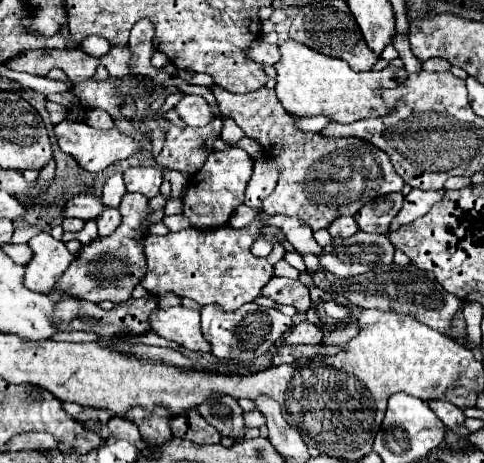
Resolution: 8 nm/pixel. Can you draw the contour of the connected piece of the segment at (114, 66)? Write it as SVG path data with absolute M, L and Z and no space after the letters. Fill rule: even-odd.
M111 47L111 51L103 55L99 61L101 65L107 67L111 77L123 77L123 75L129 75L129 69L131 69L129 59L131 59L129 47Z

